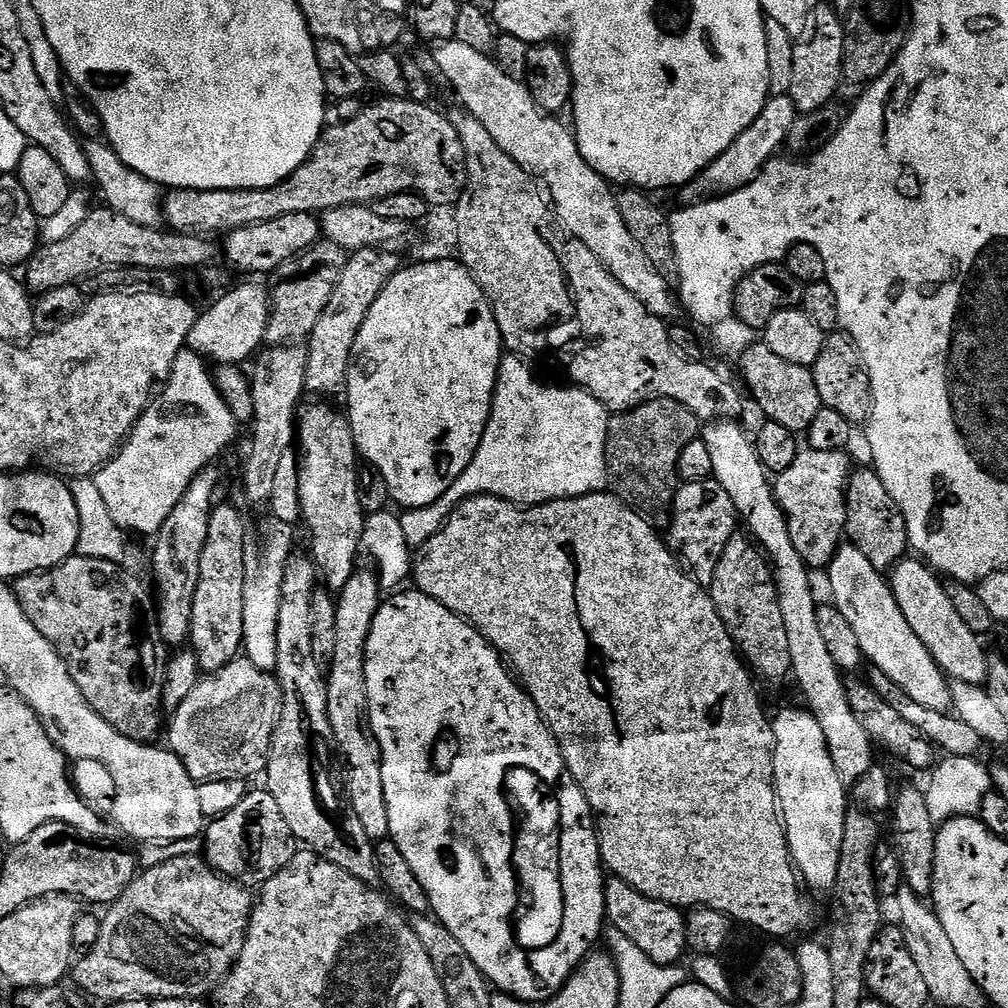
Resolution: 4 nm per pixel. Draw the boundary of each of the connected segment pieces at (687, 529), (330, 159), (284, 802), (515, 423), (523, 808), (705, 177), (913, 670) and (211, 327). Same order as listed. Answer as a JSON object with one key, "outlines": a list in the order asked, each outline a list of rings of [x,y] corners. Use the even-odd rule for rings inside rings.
{"outlines":[[[[715,478],[681,483],[676,489],[675,498],[672,499],[671,516],[672,521],[668,524],[668,532],[666,531],[666,543],[672,549],[672,555],[687,569],[692,579],[705,586],[711,585],[718,558],[722,558],[722,550],[726,550],[726,542],[730,542],[730,538],[738,532],[736,507],[734,502],[730,502],[730,494],[722,490],[722,486]]],[[[380,98],[365,112],[357,114],[345,124],[325,127],[316,148],[282,182],[269,188],[239,188],[238,190],[194,190],[173,188],[163,197],[162,216],[171,231],[184,232],[187,236],[211,237],[211,232],[227,234],[235,228],[270,222],[274,218],[289,216],[295,212],[322,214],[328,208],[347,204],[368,204],[386,194],[416,192],[429,205],[451,205],[462,191],[462,165],[464,151],[458,138],[458,130],[447,115],[435,112],[428,104],[419,104],[407,98]]],[[[293,554],[289,557],[278,606],[278,658],[275,666],[280,689],[284,691],[284,705],[272,735],[272,749],[266,769],[266,791],[272,795],[274,802],[278,802],[278,810],[282,810],[282,818],[286,818],[286,826],[290,826],[293,840],[326,858],[326,862],[342,866],[346,874],[354,874],[354,878],[362,883],[376,886],[380,884],[376,844],[368,837],[366,830],[362,830],[358,814],[354,814],[345,797],[336,793],[331,778],[324,772],[316,772],[312,765],[312,748],[308,745],[310,733],[300,732],[303,718],[300,716],[301,703],[296,688],[304,692],[304,688],[308,688],[308,680],[316,676],[319,667],[312,668],[314,657],[310,647],[311,596],[317,584],[316,566],[307,555]]],[[[515,354],[505,355],[501,359],[492,399],[492,413],[470,466],[462,470],[462,474],[452,483],[450,490],[438,498],[438,502],[425,508],[410,508],[403,513],[406,542],[412,550],[420,548],[433,536],[444,525],[448,515],[470,496],[497,496],[512,504],[531,506],[548,504],[552,500],[573,500],[608,488],[604,451],[609,409],[584,389],[567,383],[551,384],[546,373],[531,373],[524,364],[527,363]]],[[[411,590],[412,592],[397,591],[395,594],[383,601],[380,609],[376,612],[374,622],[370,626],[370,634],[366,642],[366,654],[364,655],[364,673],[366,674],[366,698],[368,699],[368,717],[372,723],[374,734],[378,738],[378,746],[382,754],[382,790],[386,790],[386,814],[390,814],[390,830],[389,837],[398,846],[398,850],[402,850],[402,855],[406,858],[406,866],[410,866],[410,870],[414,870],[418,882],[422,882],[422,890],[426,890],[428,895],[428,906],[431,915],[441,920],[446,926],[446,930],[450,930],[450,934],[454,934],[454,938],[458,938],[458,942],[462,942],[462,947],[466,949],[466,954],[470,954],[474,966],[478,966],[478,970],[488,981],[493,989],[499,990],[501,993],[513,996],[516,1000],[526,1000],[529,1002],[543,1002],[551,1000],[557,992],[563,988],[568,981],[568,977],[576,971],[577,966],[588,959],[590,953],[597,947],[596,939],[601,936],[606,928],[606,917],[604,914],[604,886],[606,883],[606,869],[600,859],[600,843],[596,837],[596,822],[592,814],[592,807],[588,805],[586,794],[574,782],[574,778],[568,772],[566,762],[562,758],[562,750],[558,746],[558,742],[554,738],[554,734],[548,729],[548,723],[540,716],[538,706],[534,706],[534,702],[528,697],[527,692],[514,679],[513,673],[506,667],[505,661],[499,652],[464,619],[463,616],[454,614],[446,606],[442,606],[442,602],[438,602],[433,596],[427,596],[425,592],[419,590]],[[444,728],[449,728],[456,735],[456,757],[452,760],[452,765],[445,772],[439,772],[432,765],[432,756],[428,751],[436,744],[436,739],[443,734]]],[[[769,95],[768,101],[762,106],[762,114],[758,114],[758,118],[754,118],[754,122],[746,126],[746,130],[742,130],[738,138],[734,138],[732,145],[718,159],[710,162],[707,168],[690,183],[683,185],[678,195],[684,199],[684,202],[699,202],[748,183],[760,173],[760,169],[768,160],[779,153],[776,152],[779,148],[785,147],[787,134],[790,132],[790,126],[794,125],[797,115],[794,102],[789,96]]],[[[844,542],[836,549],[826,575],[832,587],[831,603],[842,610],[846,622],[850,622],[854,635],[858,637],[858,646],[862,646],[865,661],[882,670],[882,674],[886,674],[886,678],[895,682],[914,702],[929,710],[947,713],[952,703],[949,679],[934,662],[930,650],[922,646],[922,638],[910,630],[910,622],[902,618],[902,610],[898,610],[898,602],[885,573],[879,572],[862,550]]],[[[240,284],[237,288],[230,288],[223,293],[225,296],[213,308],[208,308],[205,312],[203,309],[197,315],[194,330],[190,330],[188,335],[187,347],[209,361],[216,360],[219,365],[240,366],[245,363],[243,360],[251,361],[265,343],[270,296],[256,284]]]]}

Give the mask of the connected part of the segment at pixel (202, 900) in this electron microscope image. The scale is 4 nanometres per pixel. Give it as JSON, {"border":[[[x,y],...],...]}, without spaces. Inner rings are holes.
{"border":[[[200,854],[170,858],[170,862],[166,862],[162,866],[143,869],[143,871],[137,875],[136,879],[130,882],[127,890],[105,911],[108,913],[103,913],[100,922],[98,942],[94,942],[94,946],[87,949],[87,951],[81,955],[84,956],[81,960],[79,957],[79,959],[75,961],[74,967],[70,972],[70,976],[76,979],[76,983],[74,983],[75,987],[79,989],[81,993],[91,997],[93,1001],[108,1000],[108,1002],[115,1002],[128,999],[186,999],[188,997],[207,997],[209,993],[219,985],[220,981],[227,976],[229,970],[235,966],[238,954],[244,945],[244,939],[248,933],[248,923],[252,917],[252,909],[254,907],[253,893],[251,896],[244,887],[245,885],[241,883],[241,881],[229,880],[228,877],[223,876],[222,873],[215,872],[215,870],[209,866],[208,861]]]}

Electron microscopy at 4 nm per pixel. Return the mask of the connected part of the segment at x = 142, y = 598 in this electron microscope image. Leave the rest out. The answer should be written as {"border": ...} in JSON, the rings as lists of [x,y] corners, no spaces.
{"border":[[[73,554],[45,572],[16,577],[14,591],[26,618],[46,642],[55,646],[62,662],[66,662],[70,678],[74,678],[74,686],[82,690],[82,698],[86,698],[90,707],[126,738],[152,742],[162,732],[160,712],[166,656],[160,653],[162,641],[159,631],[154,630],[153,617],[152,620],[148,617],[149,589],[147,592],[140,583],[141,577],[131,576],[114,562]]]}

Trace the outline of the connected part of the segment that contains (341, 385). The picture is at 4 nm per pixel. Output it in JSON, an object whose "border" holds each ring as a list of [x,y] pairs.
{"border":[[[364,248],[361,252],[349,255],[342,270],[342,278],[338,278],[338,286],[334,286],[334,294],[330,294],[330,302],[326,302],[322,318],[318,318],[318,326],[314,326],[312,335],[306,340],[308,357],[304,386],[309,393],[317,392],[320,398],[345,395],[348,367],[352,361],[352,347],[358,338],[358,330],[362,322],[366,322],[366,314],[370,306],[374,306],[376,296],[388,285],[388,279],[402,267],[402,261],[392,252],[395,251]]]}

